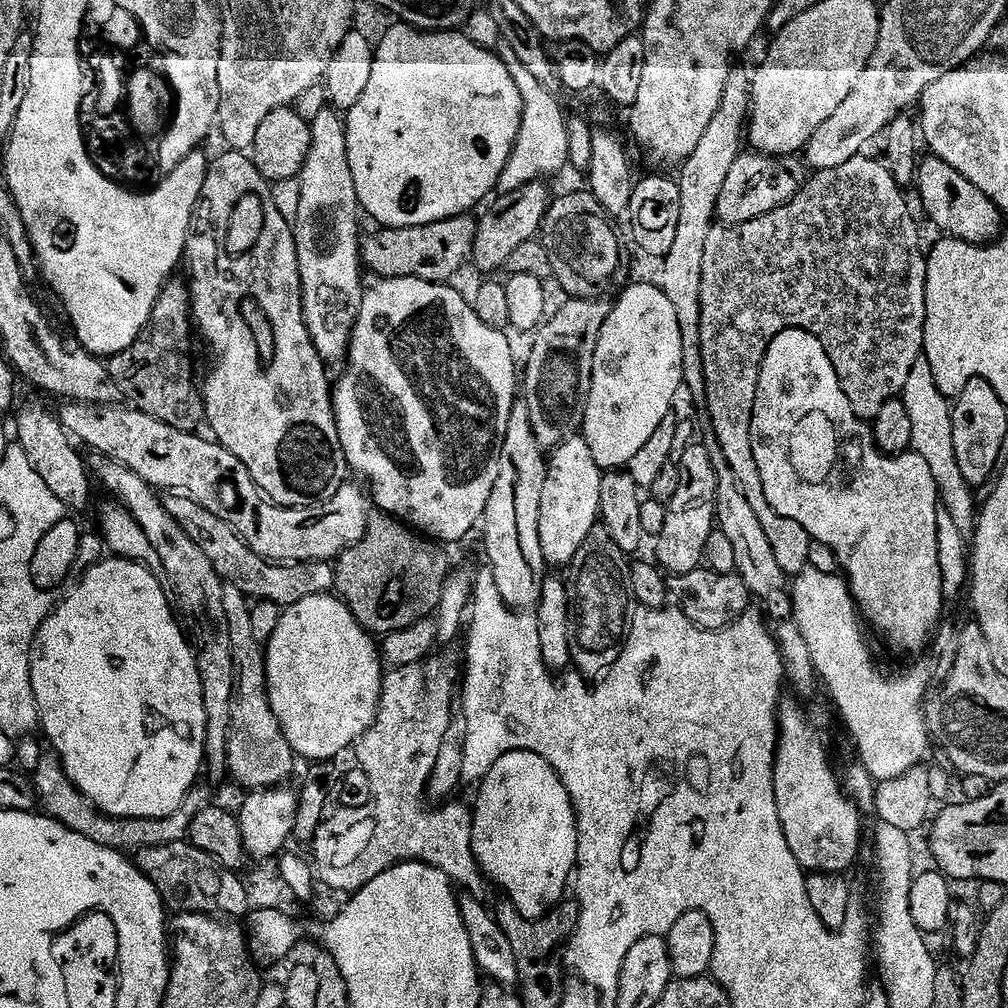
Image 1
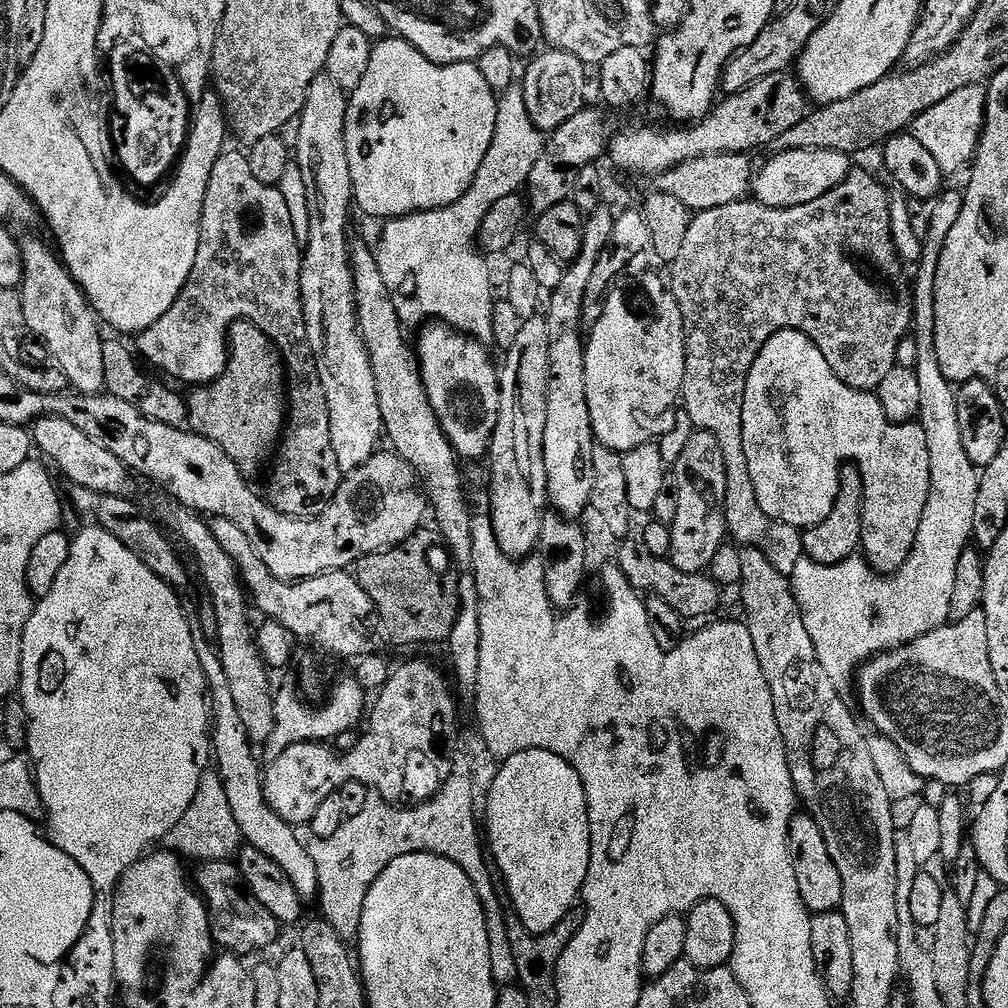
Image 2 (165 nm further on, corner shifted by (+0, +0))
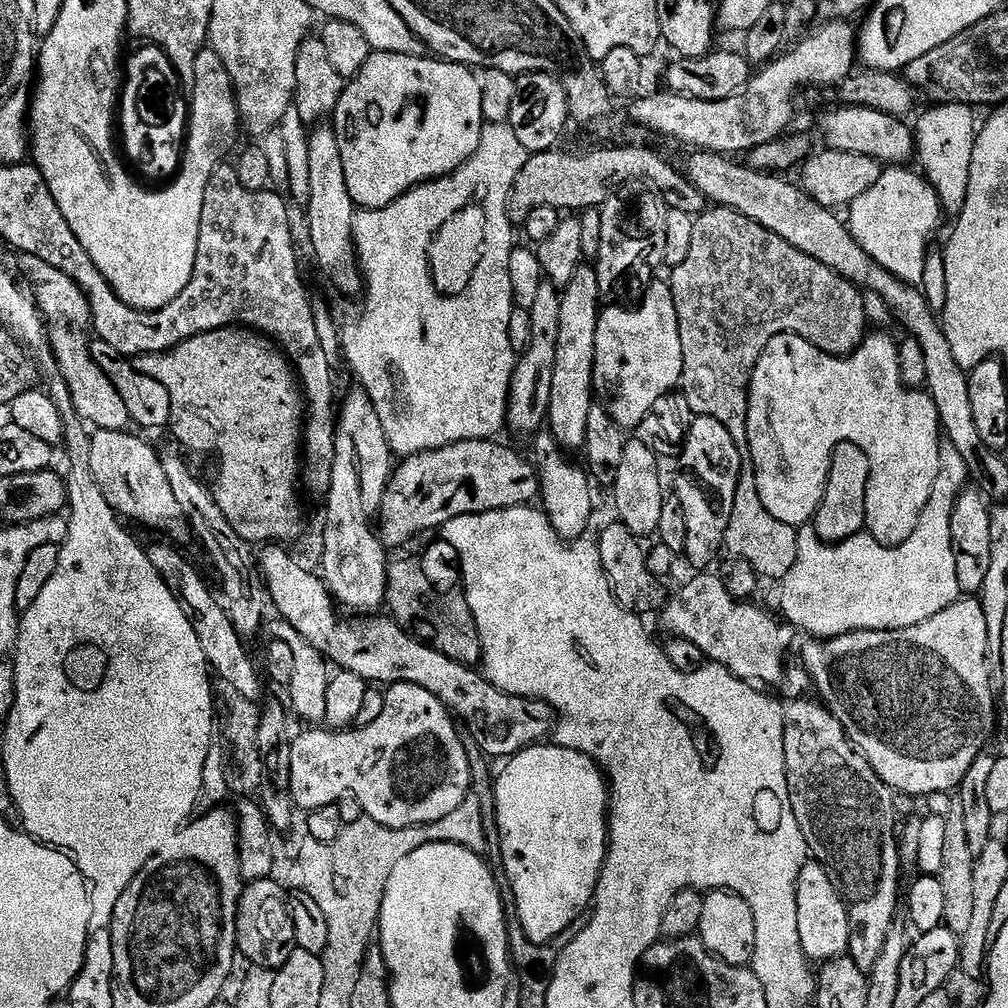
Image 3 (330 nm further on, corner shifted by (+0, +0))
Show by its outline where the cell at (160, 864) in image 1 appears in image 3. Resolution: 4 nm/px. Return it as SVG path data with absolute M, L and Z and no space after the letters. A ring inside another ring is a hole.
M272 879L250 880L243 885L236 915L236 947L239 955L257 968L281 968L296 946L294 922L288 909L288 896Z

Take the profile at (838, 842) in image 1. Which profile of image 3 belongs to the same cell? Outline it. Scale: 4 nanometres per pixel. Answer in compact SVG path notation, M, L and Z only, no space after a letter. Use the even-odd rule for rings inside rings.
M809 862L802 866L796 883L798 898L798 938L802 938L802 950L809 961L823 962L847 953L850 942L850 918L844 897L834 886L830 874L822 865Z

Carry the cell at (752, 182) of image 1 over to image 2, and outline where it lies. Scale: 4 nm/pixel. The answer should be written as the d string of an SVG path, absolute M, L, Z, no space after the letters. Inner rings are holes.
M790 150L777 151L752 177L751 195L757 204L771 208L789 208L802 206L806 202L814 202L814 198L822 198L822 194L830 194L834 186L838 186L848 173L853 171L849 153L826 150Z

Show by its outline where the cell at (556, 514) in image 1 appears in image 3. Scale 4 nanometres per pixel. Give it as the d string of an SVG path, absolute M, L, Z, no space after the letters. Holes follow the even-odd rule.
M582 266L570 286L560 294L562 311L558 325L558 350L554 350L554 378L550 382L550 406L546 426L565 450L583 449L586 442L586 422L594 407L594 350L598 338L598 318L602 301L595 267Z

